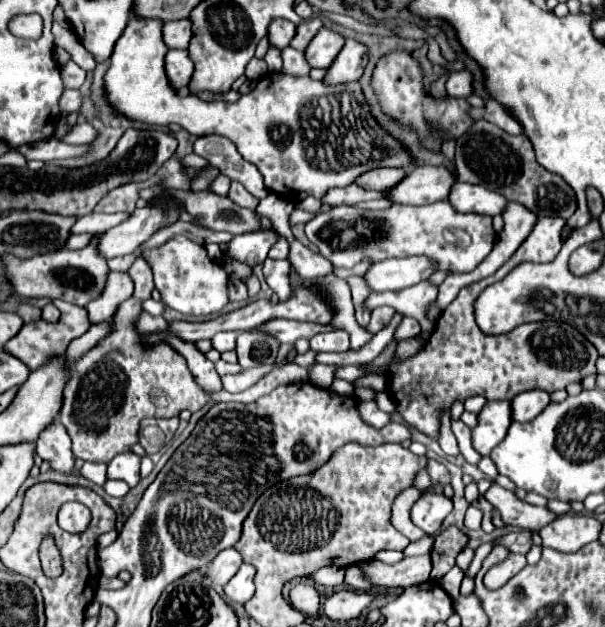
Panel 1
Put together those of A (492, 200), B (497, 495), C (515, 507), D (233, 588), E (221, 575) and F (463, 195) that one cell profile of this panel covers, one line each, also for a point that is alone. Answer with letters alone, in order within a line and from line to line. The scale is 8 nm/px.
A F
B C
D
E

